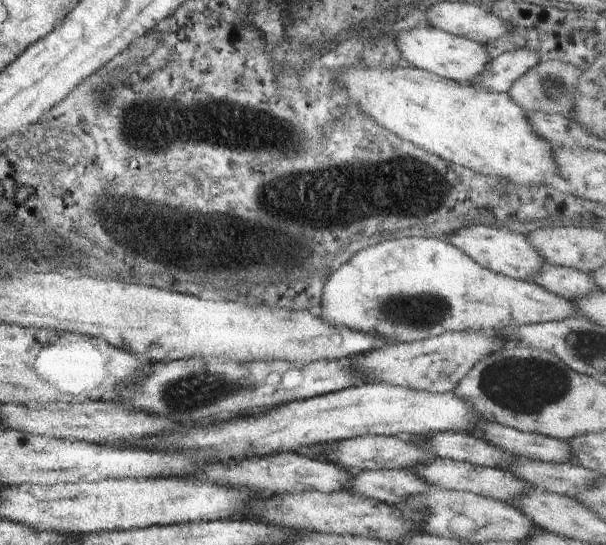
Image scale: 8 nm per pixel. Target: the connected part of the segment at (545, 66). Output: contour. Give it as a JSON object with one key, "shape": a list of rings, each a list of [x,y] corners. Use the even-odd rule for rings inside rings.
{"shape":[[[548,60],[533,65],[522,77],[519,77],[510,86],[507,94],[525,112],[544,112],[547,114],[560,114],[573,117],[574,96],[577,91],[577,83],[582,73],[574,64]]]}

